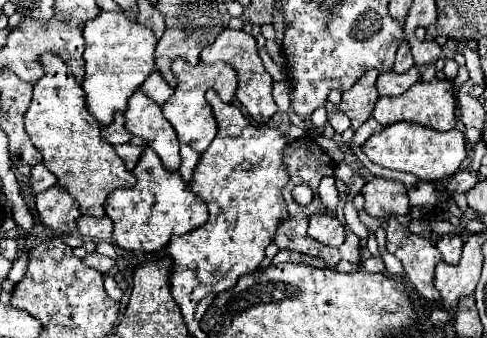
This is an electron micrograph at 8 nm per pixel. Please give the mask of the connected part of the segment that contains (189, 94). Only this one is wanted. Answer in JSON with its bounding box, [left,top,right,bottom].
[162,59,238,153]

